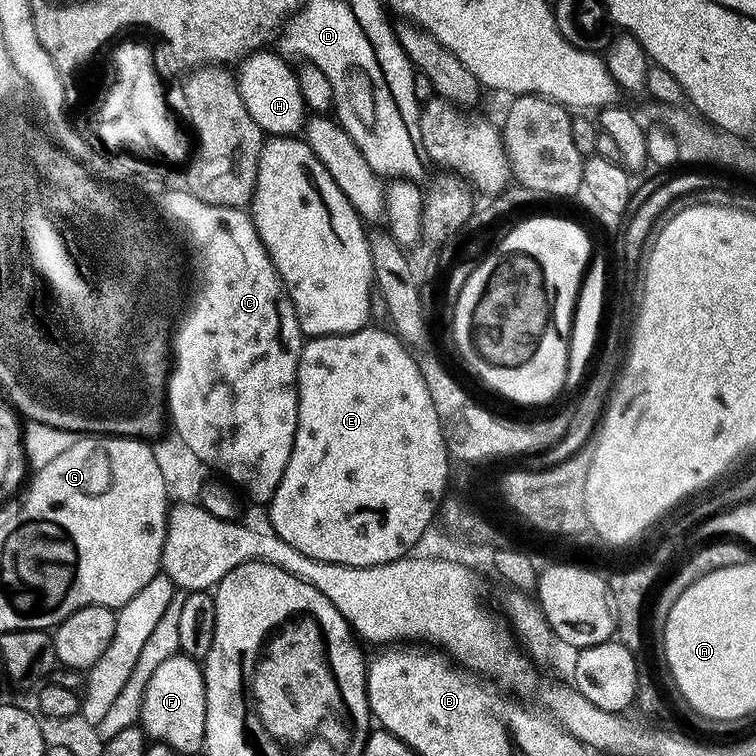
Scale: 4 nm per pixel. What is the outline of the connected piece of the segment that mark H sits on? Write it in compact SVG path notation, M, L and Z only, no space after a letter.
M268 51L253 52L251 56L244 57L239 65L238 83L242 102L246 102L250 118L254 118L254 122L258 122L260 129L269 137L296 136L305 127L306 121L306 107L297 73L282 57Z

